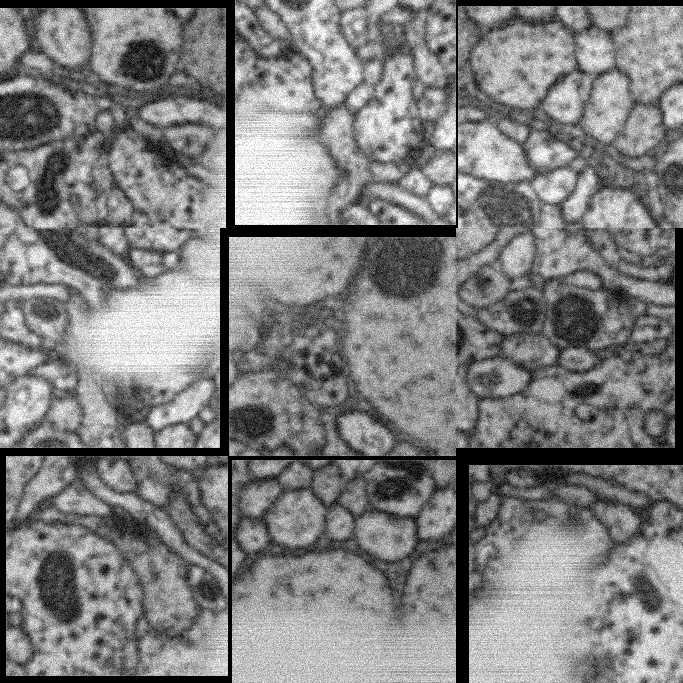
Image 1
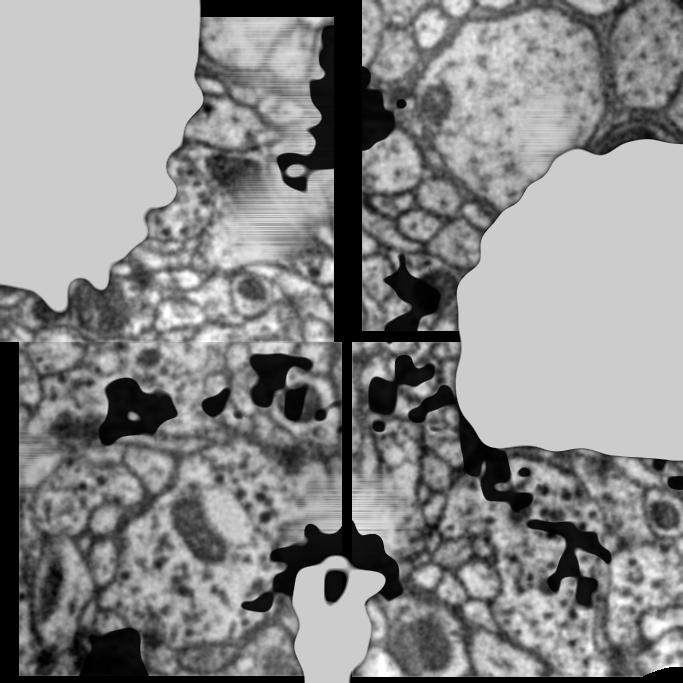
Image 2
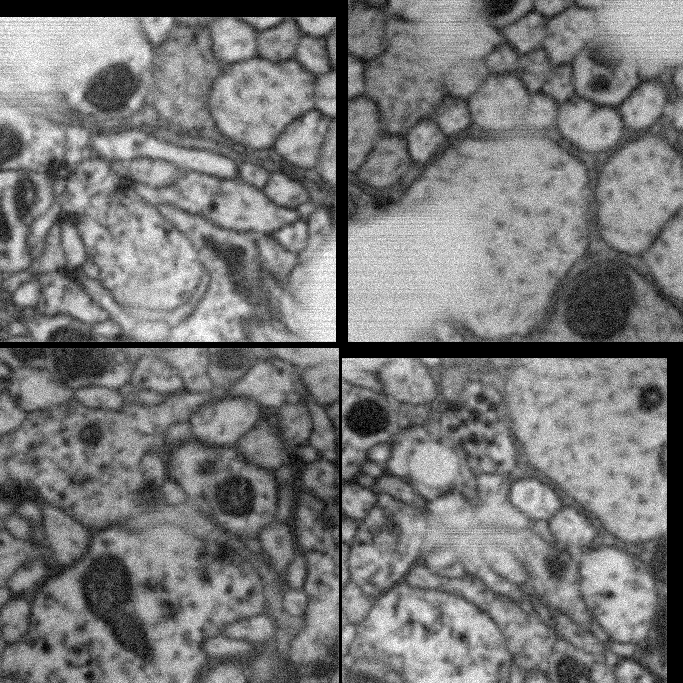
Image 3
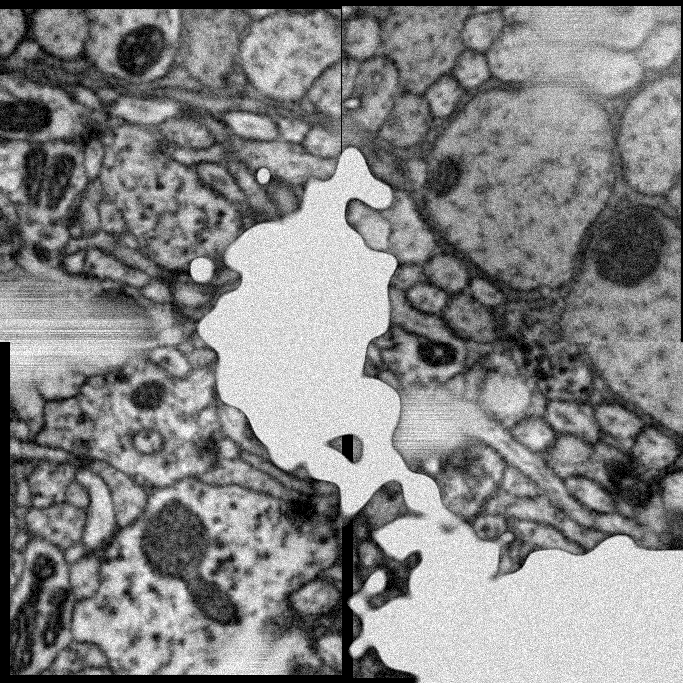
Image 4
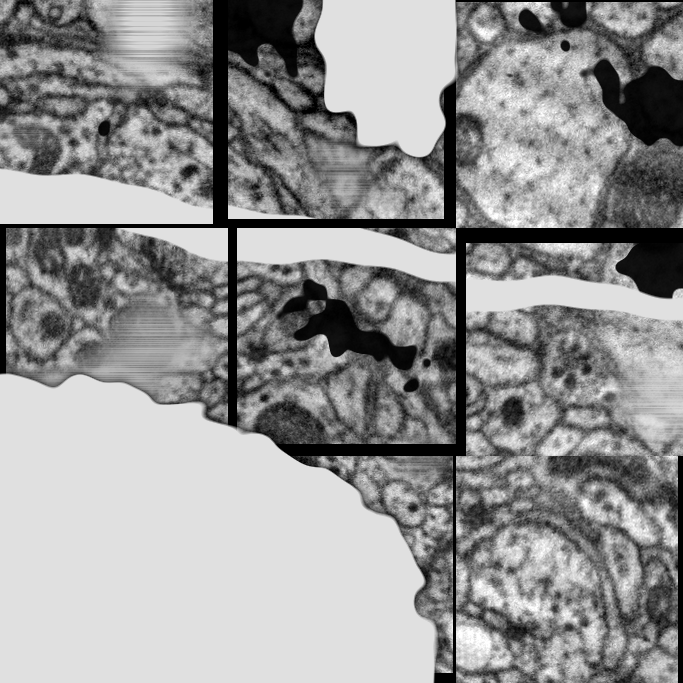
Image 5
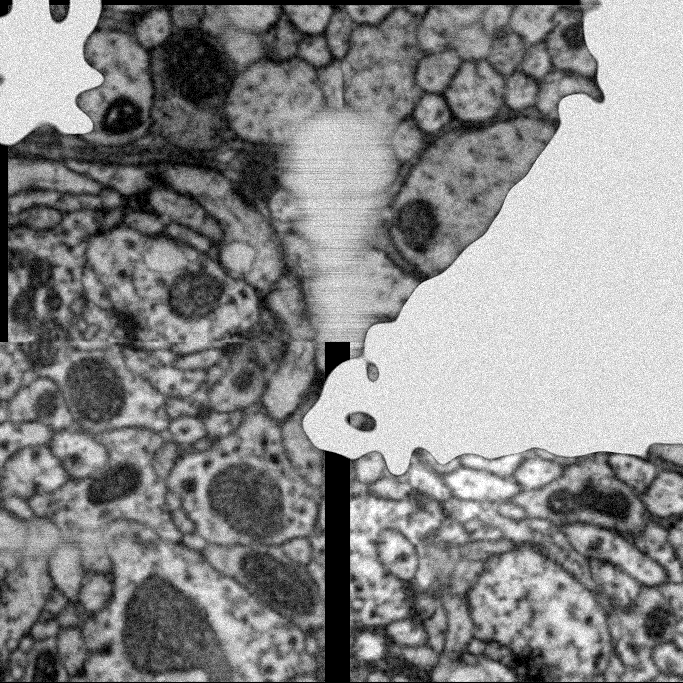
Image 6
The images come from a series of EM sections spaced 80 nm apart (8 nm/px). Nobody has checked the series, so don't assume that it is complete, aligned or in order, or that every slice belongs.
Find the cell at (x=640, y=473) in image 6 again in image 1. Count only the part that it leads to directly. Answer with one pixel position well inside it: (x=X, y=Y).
(x=362, y=433)

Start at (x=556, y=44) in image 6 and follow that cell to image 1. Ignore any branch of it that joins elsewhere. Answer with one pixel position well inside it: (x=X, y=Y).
(x=400, y=485)

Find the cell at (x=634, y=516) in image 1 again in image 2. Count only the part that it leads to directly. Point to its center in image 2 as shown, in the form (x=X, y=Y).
(x=156, y=468)

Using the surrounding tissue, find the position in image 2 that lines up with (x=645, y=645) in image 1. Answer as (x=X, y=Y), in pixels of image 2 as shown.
(x=202, y=590)

